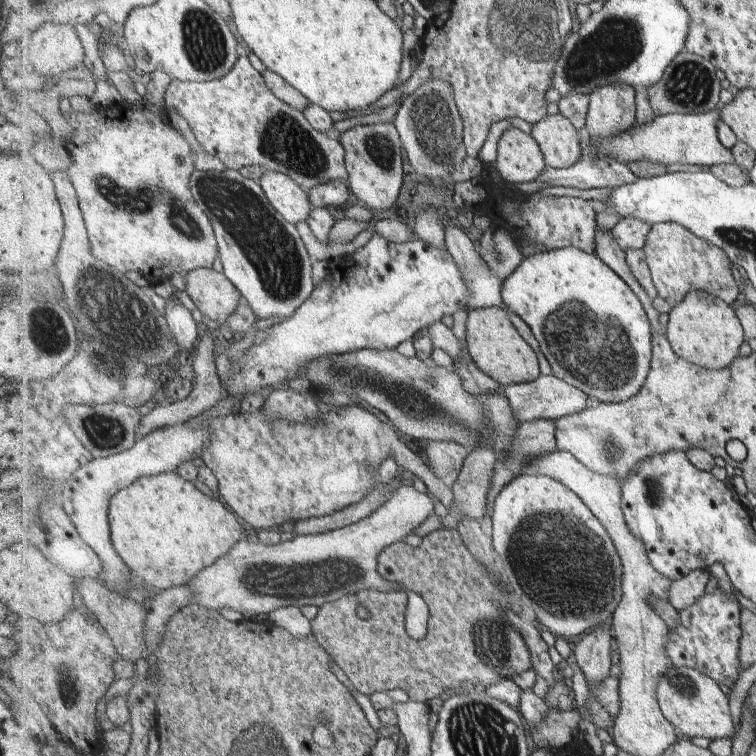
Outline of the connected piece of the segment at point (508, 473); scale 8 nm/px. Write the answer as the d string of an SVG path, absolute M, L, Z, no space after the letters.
M553 419L525 421L514 437L514 444L507 454L507 461L497 461L496 473L493 477L492 489L488 496L488 516L491 516L497 496L522 468L537 455L553 452L557 449L556 422Z

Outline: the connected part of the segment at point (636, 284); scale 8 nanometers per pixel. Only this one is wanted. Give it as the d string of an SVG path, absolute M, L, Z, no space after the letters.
M613 228L597 230L596 253L610 265L612 269L615 269L615 272L618 272L619 276L622 276L623 280L626 280L627 284L630 284L631 288L639 295L639 298L643 301L646 311L650 316L650 323L653 325L654 331L659 331L660 333L667 332L667 328L661 328L661 324L659 324L660 312L655 308L653 299L644 291L643 285L632 273L626 261L626 252L617 242L612 230Z

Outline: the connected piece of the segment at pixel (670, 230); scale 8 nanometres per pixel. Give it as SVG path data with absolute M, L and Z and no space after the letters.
M657 223L653 225L647 244L643 249L650 264L655 286L658 288L658 296L664 298L672 307L682 303L687 293L700 286L718 295L721 299L727 301L727 304L733 304L737 300L739 286L735 284L735 278L733 278L730 256L720 246L698 237L683 225L679 223Z

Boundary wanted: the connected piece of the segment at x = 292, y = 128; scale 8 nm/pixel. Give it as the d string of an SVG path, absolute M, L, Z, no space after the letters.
M241 53L238 62L223 78L201 82L172 78L165 91L165 110L178 110L203 150L216 156L227 168L237 171L243 166L253 166L258 171L282 172L307 192L336 180L349 186L346 148L341 140L321 132L304 111L275 96L247 55Z

